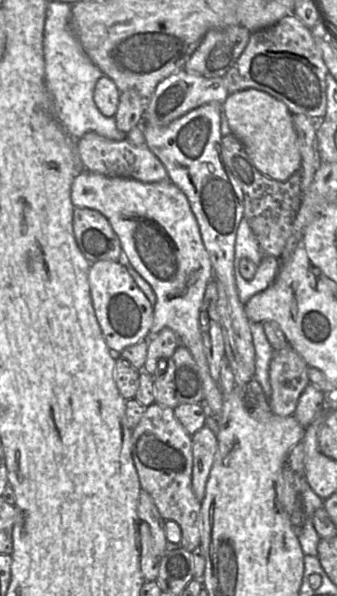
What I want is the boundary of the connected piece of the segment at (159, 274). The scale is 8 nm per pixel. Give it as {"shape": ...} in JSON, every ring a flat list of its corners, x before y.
{"shape":[[84,169,73,180,71,201,74,207,96,210,108,219,119,238,124,260,129,261,156,295,148,337,154,337,163,328,170,328,176,333,198,366,205,404,212,415,218,415,223,405,223,393,210,375,199,327,206,286,215,277,187,196,170,179,143,183]]}

